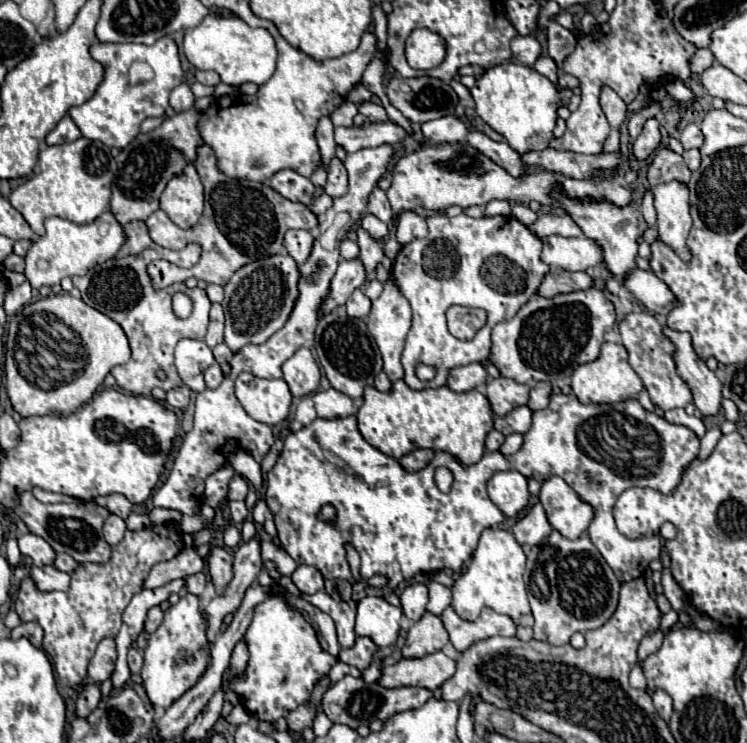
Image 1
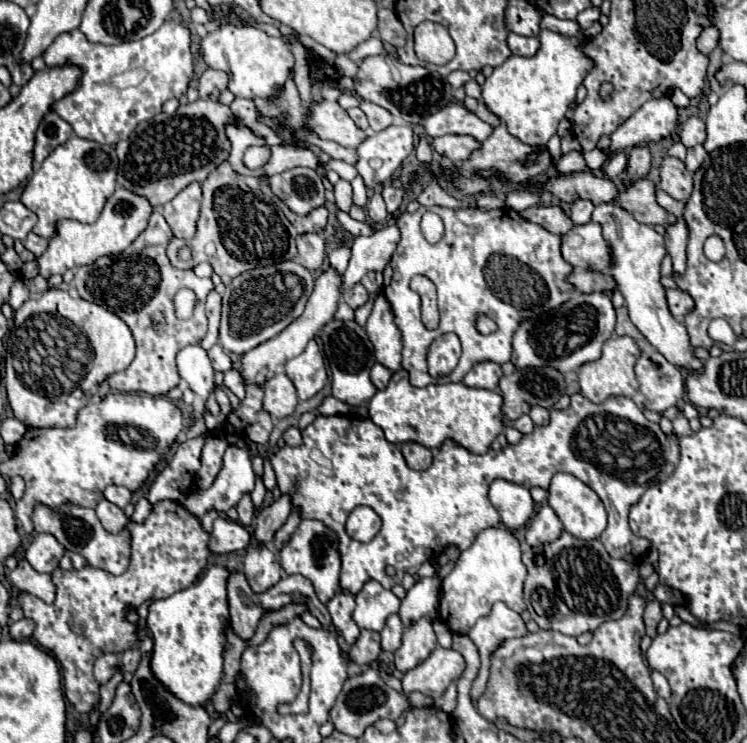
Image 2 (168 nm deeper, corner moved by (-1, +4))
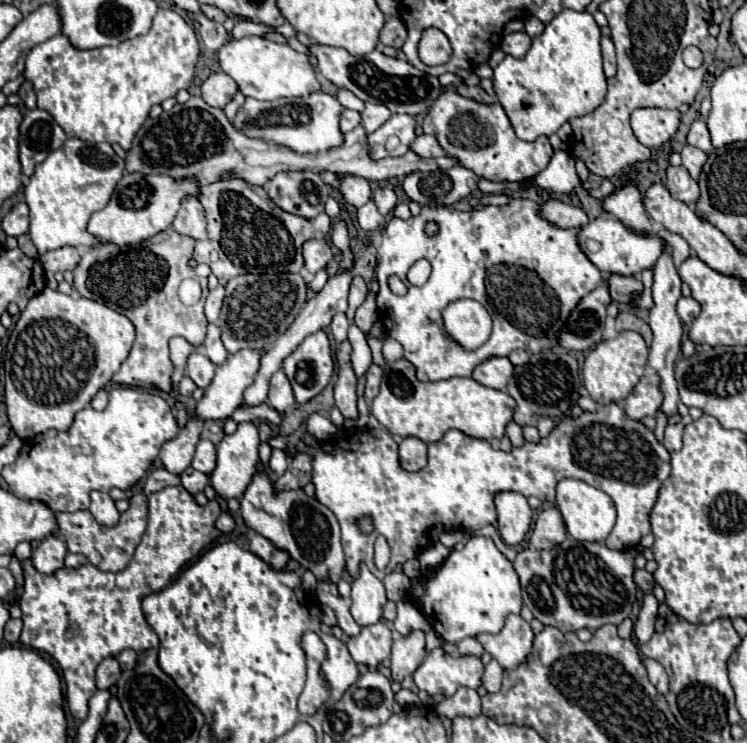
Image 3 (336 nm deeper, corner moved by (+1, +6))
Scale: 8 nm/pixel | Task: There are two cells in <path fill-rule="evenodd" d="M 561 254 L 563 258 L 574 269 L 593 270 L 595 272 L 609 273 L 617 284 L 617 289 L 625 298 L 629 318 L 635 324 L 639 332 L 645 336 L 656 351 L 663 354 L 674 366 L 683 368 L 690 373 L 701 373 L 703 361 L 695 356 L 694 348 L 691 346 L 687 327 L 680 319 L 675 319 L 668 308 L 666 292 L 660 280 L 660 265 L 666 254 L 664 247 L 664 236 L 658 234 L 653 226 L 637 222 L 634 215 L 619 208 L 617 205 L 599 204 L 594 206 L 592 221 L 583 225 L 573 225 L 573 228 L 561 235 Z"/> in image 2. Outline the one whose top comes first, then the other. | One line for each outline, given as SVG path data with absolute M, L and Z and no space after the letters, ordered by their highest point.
M602 203L594 206L592 221L600 224L604 240L610 248L608 273L625 298L631 322L671 364L690 373L701 373L704 363L695 356L685 324L671 315L664 286L659 282L661 260L666 254L664 236L658 234L653 226L637 222L634 215L617 205Z
M589 221L561 235L561 254L574 269L608 273L611 251L598 222Z

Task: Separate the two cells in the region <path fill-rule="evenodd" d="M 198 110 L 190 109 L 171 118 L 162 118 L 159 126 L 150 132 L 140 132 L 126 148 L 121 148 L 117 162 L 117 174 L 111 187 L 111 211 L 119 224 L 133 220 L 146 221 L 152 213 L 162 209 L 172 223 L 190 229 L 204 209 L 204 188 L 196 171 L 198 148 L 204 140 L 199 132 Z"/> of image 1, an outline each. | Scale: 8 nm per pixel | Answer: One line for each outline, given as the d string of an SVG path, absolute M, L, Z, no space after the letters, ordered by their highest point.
M190 109L177 113L171 118L162 118L159 126L150 132L140 132L126 148L121 148L117 162L117 174L111 187L111 211L119 224L125 225L133 220L146 221L152 213L159 210L160 197L168 182L182 174L186 165L195 165L198 148L204 140L199 132L198 110Z
M186 165L182 174L168 182L160 197L159 209L166 213L172 223L183 229L190 229L204 209L204 188L195 165Z

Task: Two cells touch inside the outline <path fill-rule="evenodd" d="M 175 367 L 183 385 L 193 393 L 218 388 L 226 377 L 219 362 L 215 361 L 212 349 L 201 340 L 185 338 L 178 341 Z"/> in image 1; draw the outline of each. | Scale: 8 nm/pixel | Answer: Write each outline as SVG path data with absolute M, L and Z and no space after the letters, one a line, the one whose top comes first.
M185 338L178 341L175 348L175 367L186 385L193 393L199 393L207 388L204 371L215 362L212 349L206 341Z
M215 361L209 368L204 371L204 379L207 388L218 388L220 383L223 382L224 376L222 374L221 365L219 362Z

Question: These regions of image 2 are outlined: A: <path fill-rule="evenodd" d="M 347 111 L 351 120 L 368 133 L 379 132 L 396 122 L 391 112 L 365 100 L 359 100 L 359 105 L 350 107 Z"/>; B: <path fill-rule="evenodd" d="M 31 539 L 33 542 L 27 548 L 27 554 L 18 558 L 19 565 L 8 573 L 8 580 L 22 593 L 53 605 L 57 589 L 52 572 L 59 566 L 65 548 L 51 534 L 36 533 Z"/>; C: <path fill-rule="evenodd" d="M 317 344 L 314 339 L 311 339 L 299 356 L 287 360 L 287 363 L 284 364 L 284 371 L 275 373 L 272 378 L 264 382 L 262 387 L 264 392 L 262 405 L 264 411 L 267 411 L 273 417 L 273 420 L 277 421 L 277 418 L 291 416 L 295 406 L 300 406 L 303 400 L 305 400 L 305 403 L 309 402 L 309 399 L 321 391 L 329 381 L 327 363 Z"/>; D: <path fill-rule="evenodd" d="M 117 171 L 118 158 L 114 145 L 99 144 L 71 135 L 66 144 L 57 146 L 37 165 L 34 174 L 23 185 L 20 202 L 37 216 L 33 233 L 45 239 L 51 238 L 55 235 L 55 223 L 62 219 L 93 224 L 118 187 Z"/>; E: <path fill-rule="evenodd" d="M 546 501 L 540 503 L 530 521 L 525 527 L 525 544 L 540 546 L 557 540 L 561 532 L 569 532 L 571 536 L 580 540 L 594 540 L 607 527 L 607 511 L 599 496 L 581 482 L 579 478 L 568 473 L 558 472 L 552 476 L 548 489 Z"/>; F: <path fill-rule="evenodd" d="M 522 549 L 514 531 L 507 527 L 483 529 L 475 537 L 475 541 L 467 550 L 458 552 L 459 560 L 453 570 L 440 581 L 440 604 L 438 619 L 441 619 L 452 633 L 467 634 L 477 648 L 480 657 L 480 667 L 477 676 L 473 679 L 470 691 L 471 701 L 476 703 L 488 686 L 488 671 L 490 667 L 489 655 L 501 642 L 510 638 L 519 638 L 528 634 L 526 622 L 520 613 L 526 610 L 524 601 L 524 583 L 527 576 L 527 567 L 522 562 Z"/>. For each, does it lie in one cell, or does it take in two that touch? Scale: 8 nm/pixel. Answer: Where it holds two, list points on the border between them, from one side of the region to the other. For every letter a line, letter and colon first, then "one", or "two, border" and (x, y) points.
A: two, border (356, 106), (366, 116), (371, 131)
B: two, border (24, 557), (32, 567), (39, 571), (51, 573)
C: two, border (284, 371), (295, 388), (299, 403)
D: one
E: two, border (546, 500), (546, 503), (554, 511), (564, 530)
F: two, border (519, 613), (506, 603), (496, 601), (468, 630), (467, 634)

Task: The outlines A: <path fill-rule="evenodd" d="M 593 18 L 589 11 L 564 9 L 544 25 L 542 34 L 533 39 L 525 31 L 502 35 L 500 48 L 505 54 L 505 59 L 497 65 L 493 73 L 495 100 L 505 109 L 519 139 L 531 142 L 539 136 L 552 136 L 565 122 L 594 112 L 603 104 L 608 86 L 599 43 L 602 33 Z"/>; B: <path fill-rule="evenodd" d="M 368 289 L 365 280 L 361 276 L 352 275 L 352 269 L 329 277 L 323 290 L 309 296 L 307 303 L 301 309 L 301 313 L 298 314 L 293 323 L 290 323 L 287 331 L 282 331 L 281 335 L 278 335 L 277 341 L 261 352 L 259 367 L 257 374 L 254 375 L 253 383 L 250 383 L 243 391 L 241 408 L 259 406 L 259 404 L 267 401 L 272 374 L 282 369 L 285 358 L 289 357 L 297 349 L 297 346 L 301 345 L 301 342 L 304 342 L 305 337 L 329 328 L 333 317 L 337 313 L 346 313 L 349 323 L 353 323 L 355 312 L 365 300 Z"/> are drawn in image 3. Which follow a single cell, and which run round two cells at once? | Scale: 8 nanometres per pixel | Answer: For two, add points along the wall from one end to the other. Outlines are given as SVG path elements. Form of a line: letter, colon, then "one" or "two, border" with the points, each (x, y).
A: two, border (532, 39), (529, 48), (522, 57), (516, 58), (510, 54), (505, 55)
B: two, border (352, 275), (347, 291), (346, 312)

